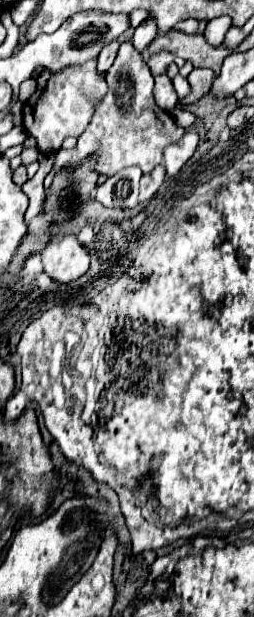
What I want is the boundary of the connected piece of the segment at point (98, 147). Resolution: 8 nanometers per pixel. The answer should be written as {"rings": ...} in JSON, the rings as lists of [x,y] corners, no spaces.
{"rings":[[[131,41],[121,43],[115,63],[109,71],[107,95],[103,97],[101,105],[97,105],[95,115],[87,129],[81,133],[77,147],[69,151],[57,151],[55,165],[45,177],[45,187],[51,185],[55,171],[59,171],[61,167],[77,167],[91,153],[99,155],[97,171],[107,177],[131,165],[141,167],[143,173],[153,171],[163,161],[163,149],[177,143],[185,135],[185,129],[179,127],[167,111],[157,107],[153,97],[153,83],[153,75],[143,55],[133,47]]]}

